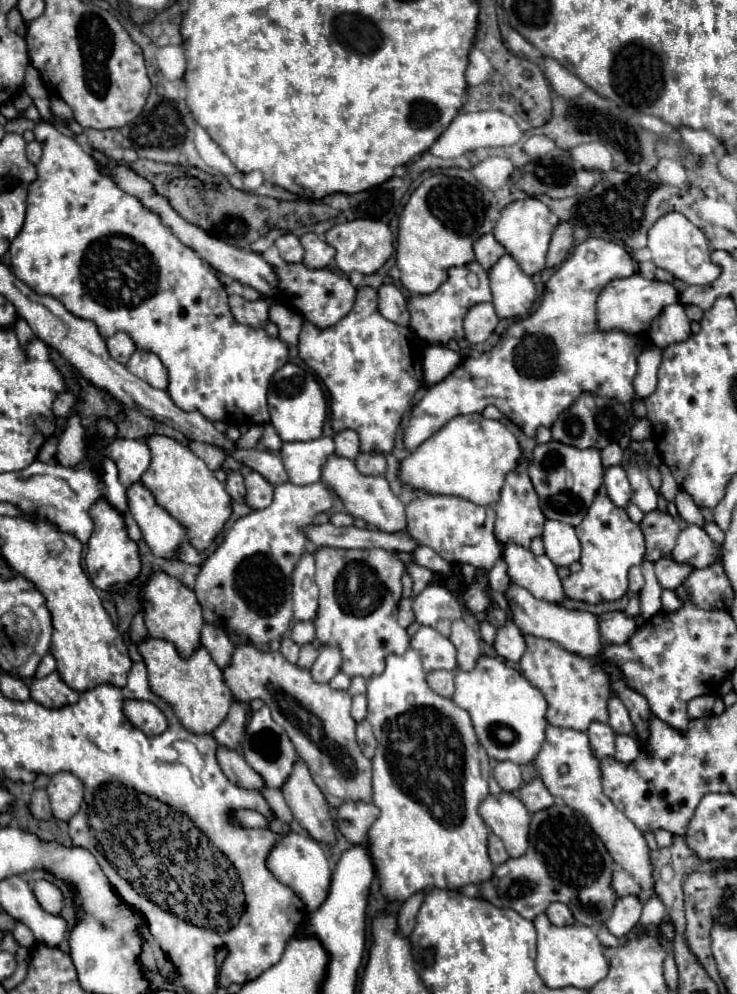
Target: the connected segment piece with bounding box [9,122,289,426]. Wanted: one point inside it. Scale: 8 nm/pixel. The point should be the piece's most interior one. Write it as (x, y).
(110, 260)

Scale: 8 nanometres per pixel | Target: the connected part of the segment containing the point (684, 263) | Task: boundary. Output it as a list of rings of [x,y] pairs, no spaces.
[[[669,212],[651,226],[647,248],[651,250],[653,262],[659,268],[671,272],[675,278],[683,280],[685,284],[703,286],[715,282],[717,276],[721,274],[721,268],[715,262],[711,262],[711,252],[705,234],[695,224],[691,224],[687,216],[681,212]]]

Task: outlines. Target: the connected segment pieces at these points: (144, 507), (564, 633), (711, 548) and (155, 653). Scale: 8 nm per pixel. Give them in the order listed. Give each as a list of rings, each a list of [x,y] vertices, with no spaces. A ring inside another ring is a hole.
[[[133,482],[133,486],[127,488],[127,498],[129,512],[139,524],[153,554],[163,558],[177,558],[177,546],[187,540],[185,528],[155,502],[153,494],[141,482]]]
[[[511,584],[511,588],[507,590],[505,596],[509,600],[511,618],[513,618],[513,622],[517,622],[517,626],[523,634],[533,634],[537,638],[553,640],[553,642],[565,646],[565,650],[569,650],[573,654],[581,654],[583,658],[599,658],[601,650],[605,650],[601,632],[599,632],[599,616],[597,614],[567,610],[563,606],[557,606],[557,604],[551,604],[545,600],[537,600],[525,588],[521,588],[517,584]]]
[[[695,524],[681,530],[671,558],[679,564],[689,564],[693,568],[705,568],[715,562],[719,548],[711,542],[707,532]]]
[[[149,638],[139,644],[139,652],[145,660],[149,672],[149,684],[153,694],[165,698],[173,706],[179,722],[193,734],[211,734],[229,714],[229,706],[233,702],[233,694],[229,686],[225,686],[223,672],[217,668],[209,652],[201,646],[189,660],[183,660],[175,646],[167,640]]]

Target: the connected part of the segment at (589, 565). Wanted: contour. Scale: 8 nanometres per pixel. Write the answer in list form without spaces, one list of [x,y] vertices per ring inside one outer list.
[[[597,494],[585,520],[575,530],[581,542],[581,570],[563,580],[565,594],[571,600],[587,604],[601,604],[621,598],[627,592],[629,568],[641,564],[645,556],[645,538],[641,528],[631,522],[623,508],[613,506],[605,494]]]

